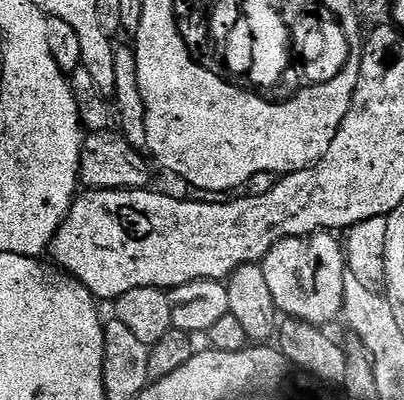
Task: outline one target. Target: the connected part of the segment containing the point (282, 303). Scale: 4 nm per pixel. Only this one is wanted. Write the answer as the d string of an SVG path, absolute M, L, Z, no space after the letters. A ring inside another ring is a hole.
M329 232L284 238L266 252L260 265L271 287L271 296L282 315L299 318L302 322L329 324L325 322L342 313L347 263L342 243L333 238L336 237Z

